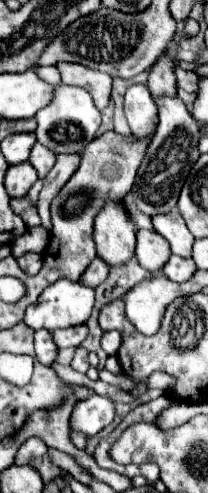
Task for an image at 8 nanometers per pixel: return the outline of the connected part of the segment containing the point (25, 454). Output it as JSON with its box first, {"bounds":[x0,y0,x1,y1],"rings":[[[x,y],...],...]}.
{"bounds":[16,436,48,464],"rings":[[[32,436],[20,446],[16,454],[16,464],[28,464],[34,458],[42,458],[46,452],[48,452],[48,446],[38,436]]]}

